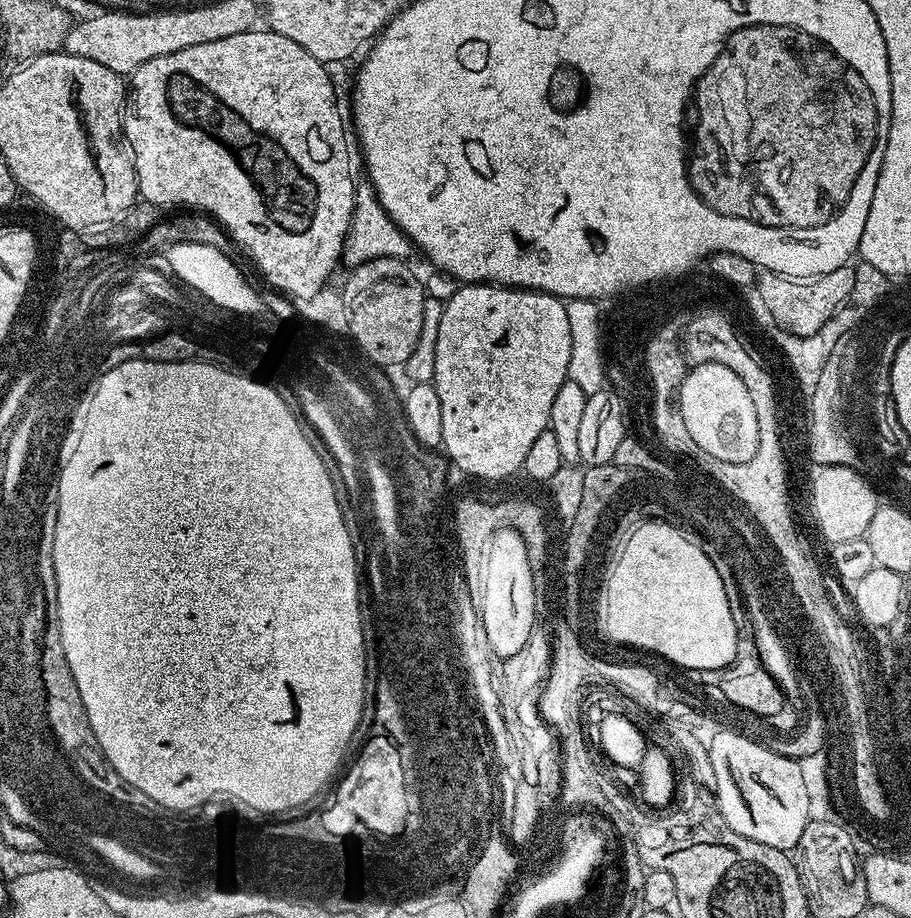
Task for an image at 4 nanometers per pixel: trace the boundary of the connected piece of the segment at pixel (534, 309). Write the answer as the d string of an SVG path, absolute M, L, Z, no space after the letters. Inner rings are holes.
M466 284L457 287L452 297L444 300L442 322L438 322L438 346L434 346L434 378L432 384L442 402L442 445L447 459L464 472L477 476L480 480L500 480L503 476L519 473L524 466L524 459L530 445L548 428L550 406L554 406L554 397L558 389L568 379L567 367L570 361L571 336L569 319L564 309L565 301L549 292L529 292L522 288L506 288L499 284Z

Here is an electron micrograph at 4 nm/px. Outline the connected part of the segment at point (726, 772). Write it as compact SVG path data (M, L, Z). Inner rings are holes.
M722 730L724 732L716 732L710 739L708 744L708 757L710 758L710 766L712 767L710 779L716 783L716 796L714 796L714 803L719 808L722 817L729 823L731 830L734 830L740 835L744 835L746 839L753 840L754 842L765 843L766 846L774 846L775 848L782 848L785 850L795 849L796 843L802 838L802 830L806 830L809 824L807 816L807 796L806 787L803 781L805 776L805 769L802 767L801 761L790 757L783 756L781 752L773 750L771 747L765 746L758 739L753 739L751 736L741 735L737 731Z

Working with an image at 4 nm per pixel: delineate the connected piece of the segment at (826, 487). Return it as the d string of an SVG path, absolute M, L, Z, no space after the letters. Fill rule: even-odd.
M821 464L811 469L810 488L811 484L812 516L829 545L850 542L850 538L858 538L867 533L870 518L874 518L878 507L877 489L869 481L846 466Z

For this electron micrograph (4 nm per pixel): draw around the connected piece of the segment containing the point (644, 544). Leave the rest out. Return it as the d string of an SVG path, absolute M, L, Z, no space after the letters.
M639 529L628 534L620 550L617 565L610 570L607 593L602 598L607 639L616 646L633 644L634 647L645 648L648 652L656 651L670 663L684 668L683 670L699 670L708 674L713 670L727 669L736 659L736 626L731 618L734 604L731 599L728 600L724 580L715 563L717 561L681 529Z

